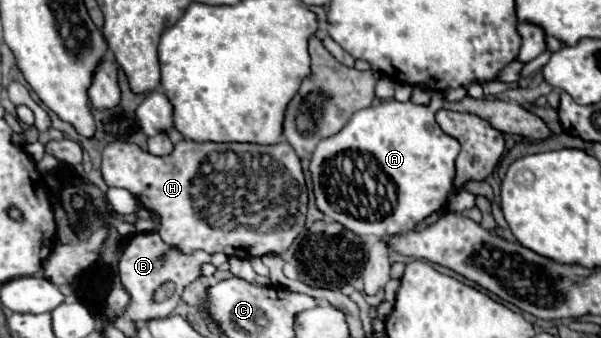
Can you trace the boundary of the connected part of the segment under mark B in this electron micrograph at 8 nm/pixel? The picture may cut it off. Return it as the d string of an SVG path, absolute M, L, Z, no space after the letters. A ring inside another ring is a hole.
M137 233L129 241L125 241L125 249L119 261L119 275L121 275L123 287L127 289L131 297L131 303L127 307L127 317L133 321L145 321L151 317L167 317L177 307L185 285L189 285L201 275L199 267L207 263L209 259L211 255L205 251L195 251L189 255L185 255L183 251L177 251L175 247L165 245L157 233ZM167 281L175 283L175 293L165 301L155 301L153 295L157 287Z

